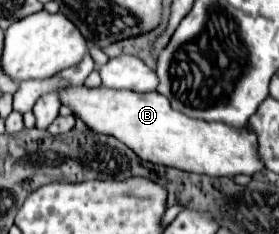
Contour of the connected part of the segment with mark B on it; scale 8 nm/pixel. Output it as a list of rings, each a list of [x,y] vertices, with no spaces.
[[[82,84],[62,88],[58,96],[92,132],[114,136],[146,162],[206,176],[236,176],[262,170],[258,154],[254,154],[254,134],[246,134],[244,128],[188,118],[176,112],[158,92],[138,94],[130,90],[110,90],[106,86],[88,88]]]

